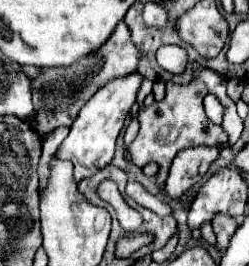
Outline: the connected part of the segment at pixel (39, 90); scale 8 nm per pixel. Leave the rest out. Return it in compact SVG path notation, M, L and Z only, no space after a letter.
M121 21L113 35L91 55L87 55L85 59L75 61L69 67L51 67L51 69L41 69L41 73L31 81L31 95L33 95L33 105L35 105L35 131L39 135L47 135L53 129L67 125L71 127L71 123L75 121L79 109L109 81L117 79L117 77L127 77L131 73L135 73L139 63L139 51L135 51L135 45L131 43L131 35L127 31L127 25Z

